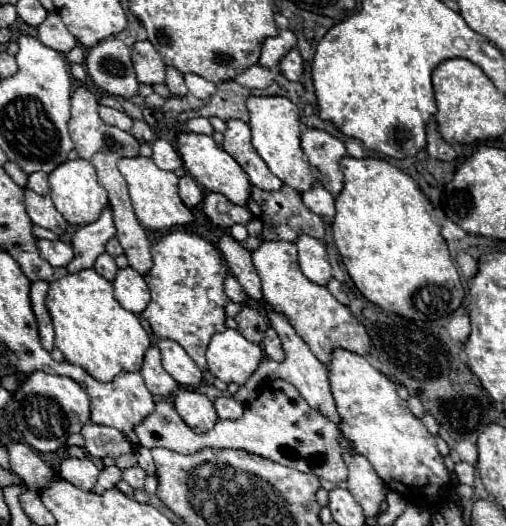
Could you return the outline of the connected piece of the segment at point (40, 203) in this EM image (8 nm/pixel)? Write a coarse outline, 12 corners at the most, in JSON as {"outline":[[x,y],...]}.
{"outline":[[25,189],[31,221],[61,235],[67,227],[51,197]]}

